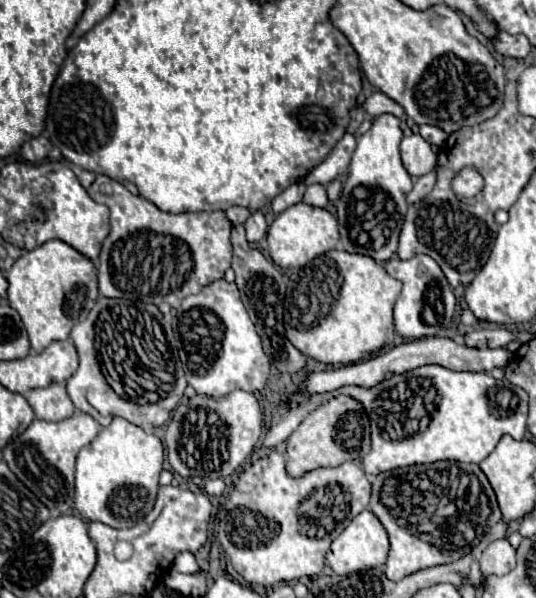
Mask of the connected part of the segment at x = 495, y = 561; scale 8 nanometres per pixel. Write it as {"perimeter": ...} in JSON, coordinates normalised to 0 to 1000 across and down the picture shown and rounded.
{"perimeter":[[[944,900],[922,903],[896,933],[896,953],[903,963],[914,960],[948,960],[959,950],[963,940],[963,920],[951,913]]]}

